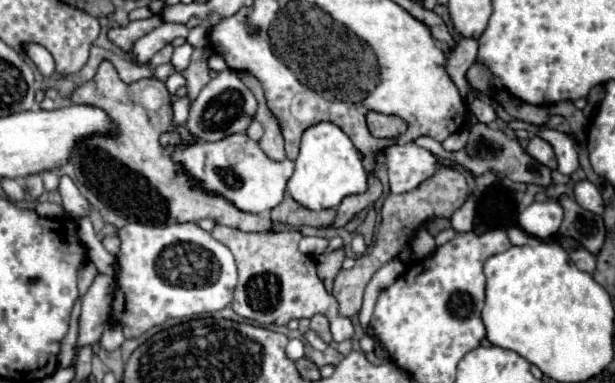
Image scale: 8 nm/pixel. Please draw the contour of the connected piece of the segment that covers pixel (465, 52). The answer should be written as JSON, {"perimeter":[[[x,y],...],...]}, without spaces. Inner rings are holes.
{"perimeter":[[[460,38],[454,48],[446,48],[446,72],[456,84],[464,104],[470,104],[470,88],[466,86],[466,70],[476,62],[478,40]]]}

